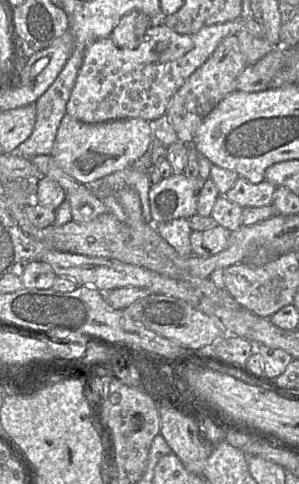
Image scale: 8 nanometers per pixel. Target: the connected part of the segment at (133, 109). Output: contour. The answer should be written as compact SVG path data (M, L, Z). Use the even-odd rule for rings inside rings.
M240 16L201 28L194 34L178 34L164 22L152 24L135 48L117 47L110 37L89 45L66 104L66 113L88 124L127 118L153 121L166 113L176 91L211 56L220 42L245 27Z

